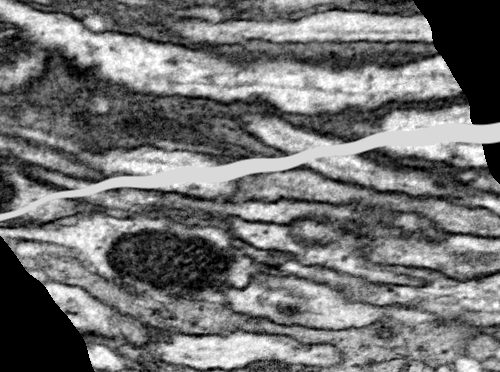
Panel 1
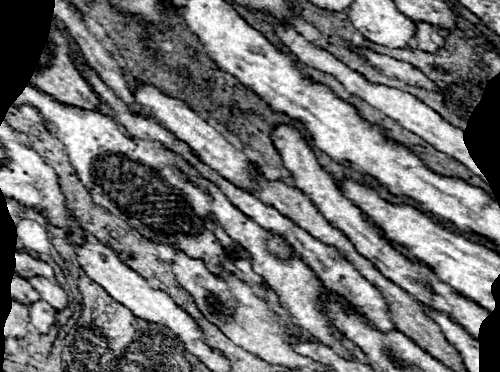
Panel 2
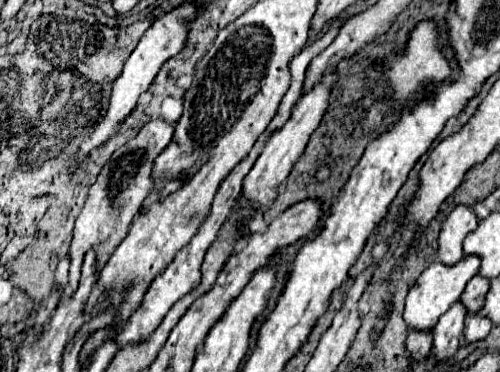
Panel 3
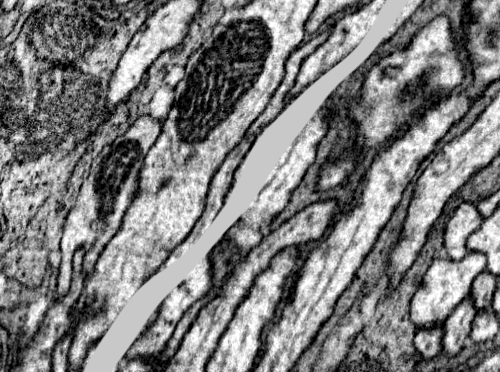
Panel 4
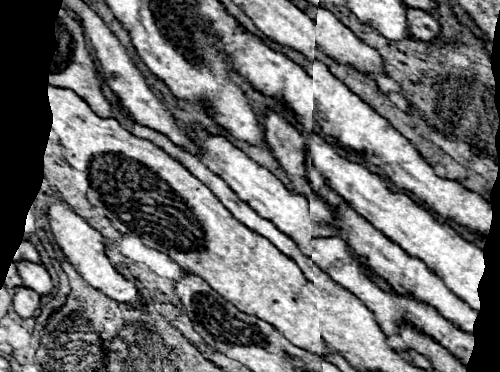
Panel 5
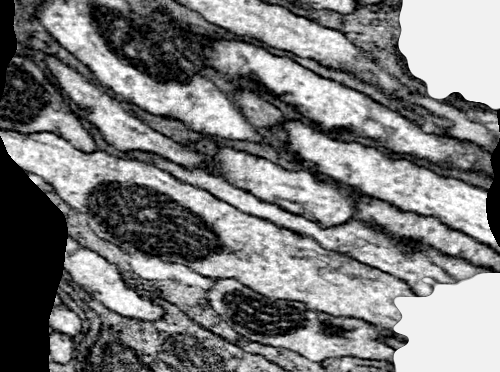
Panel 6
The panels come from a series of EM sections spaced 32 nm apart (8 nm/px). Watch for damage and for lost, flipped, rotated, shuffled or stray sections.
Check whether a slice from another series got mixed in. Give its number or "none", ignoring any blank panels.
none

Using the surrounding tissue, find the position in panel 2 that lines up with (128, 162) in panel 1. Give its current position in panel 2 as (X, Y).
(159, 103)

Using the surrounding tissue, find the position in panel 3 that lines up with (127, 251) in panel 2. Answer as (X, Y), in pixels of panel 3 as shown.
(174, 70)

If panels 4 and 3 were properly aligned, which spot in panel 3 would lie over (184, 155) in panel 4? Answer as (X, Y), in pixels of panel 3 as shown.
(193, 162)

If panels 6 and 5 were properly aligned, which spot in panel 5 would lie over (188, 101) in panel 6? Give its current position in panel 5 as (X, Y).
(214, 97)

